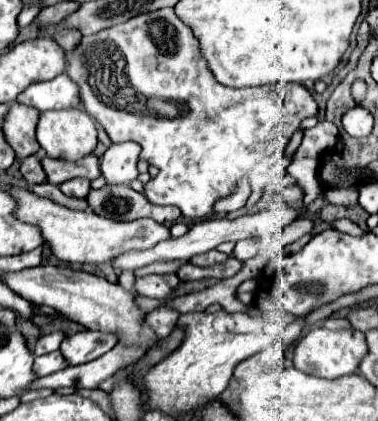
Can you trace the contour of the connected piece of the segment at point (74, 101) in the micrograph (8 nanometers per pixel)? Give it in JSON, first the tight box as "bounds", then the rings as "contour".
{"bounds":[16,72,84,112],"contour":[[[64,72],[52,82],[38,82],[36,86],[28,86],[16,102],[38,108],[40,112],[44,110],[66,110],[66,108],[76,108],[84,110],[82,100],[80,100],[80,88],[76,82],[70,80],[70,76]]]}

